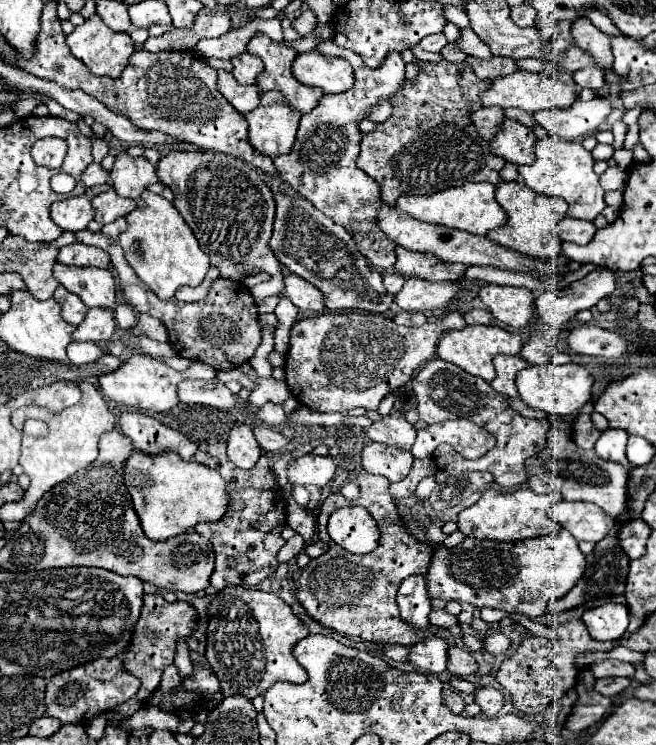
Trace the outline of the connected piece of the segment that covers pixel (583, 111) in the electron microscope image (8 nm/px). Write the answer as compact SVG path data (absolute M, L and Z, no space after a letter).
M596 95L592 101L576 101L570 109L548 109L534 113L534 119L548 129L548 133L558 135L566 141L578 141L594 135L594 131L612 113L612 103L608 97Z

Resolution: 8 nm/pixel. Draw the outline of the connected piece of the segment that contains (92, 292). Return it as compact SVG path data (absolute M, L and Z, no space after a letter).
M60 263L54 265L54 277L64 285L70 293L82 297L88 309L114 309L116 303L116 283L108 269L94 267L64 267Z

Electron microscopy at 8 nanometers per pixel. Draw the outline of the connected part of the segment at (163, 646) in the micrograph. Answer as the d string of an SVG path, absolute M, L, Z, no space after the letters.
M144 595L144 607L142 607L138 625L134 629L134 641L130 643L130 649L124 653L124 667L128 669L128 673L138 675L138 679L142 679L142 685L130 701L126 701L116 709L118 713L132 715L134 711L138 711L148 703L152 691L160 685L162 671L174 661L176 639L178 637L186 639L192 633L194 619L196 619L196 611L190 603L184 603L184 601L166 603L162 595Z

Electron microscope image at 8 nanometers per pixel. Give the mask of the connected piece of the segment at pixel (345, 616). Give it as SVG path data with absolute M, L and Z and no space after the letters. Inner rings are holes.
M362 469L356 480L362 489L358 499L348 501L344 497L328 497L320 505L320 511L316 517L318 519L316 533L318 533L318 539L328 543L328 551L312 559L304 569L298 571L296 597L300 605L320 625L334 629L338 633L344 633L350 637L362 637L366 641L374 641L380 645L414 645L428 635L440 635L444 631L440 627L430 625L428 629L416 629L410 623L406 623L400 617L400 611L396 605L396 591L398 591L400 581L413 574L427 574L434 549L427 543L420 543L406 529L402 517L398 515L396 503L388 493L390 481L386 477L378 477ZM344 505L364 507L377 522L382 541L376 551L368 555L352 555L340 545L334 545L332 539L328 539L328 533L326 533L328 517L332 511Z

